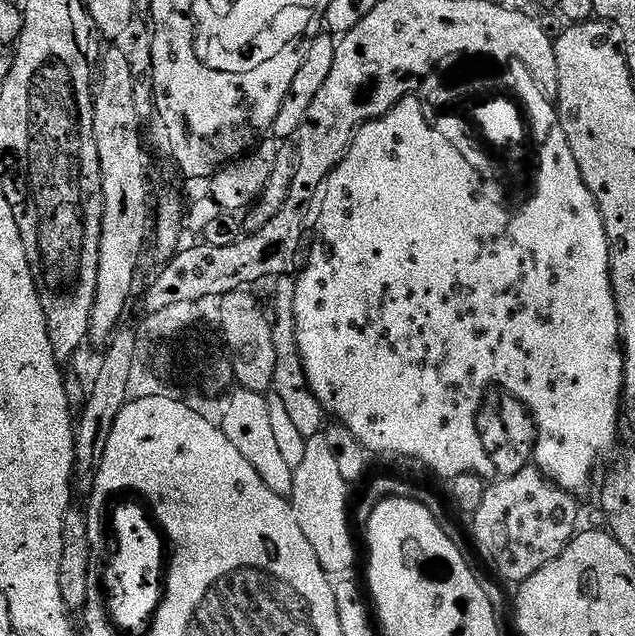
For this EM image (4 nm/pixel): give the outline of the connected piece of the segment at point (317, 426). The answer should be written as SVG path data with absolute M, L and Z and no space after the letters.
M293 275L279 276L273 281L274 284L274 312L272 308L272 323L270 333L272 334L272 350L274 351L272 363L276 366L276 374L272 374L274 383L272 391L284 402L288 415L292 418L293 425L300 430L305 437L321 433L324 428L324 409L321 402L314 397L306 382L306 371L300 358L298 339L296 338L296 286L297 279Z

